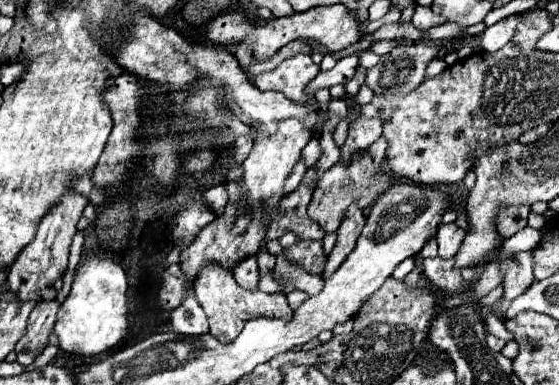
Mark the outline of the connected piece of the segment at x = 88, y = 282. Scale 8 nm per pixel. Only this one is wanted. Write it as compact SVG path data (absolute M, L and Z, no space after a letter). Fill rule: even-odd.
M85 256L79 264L69 296L59 308L55 332L63 352L99 354L115 346L127 334L127 276L123 268L105 256Z

